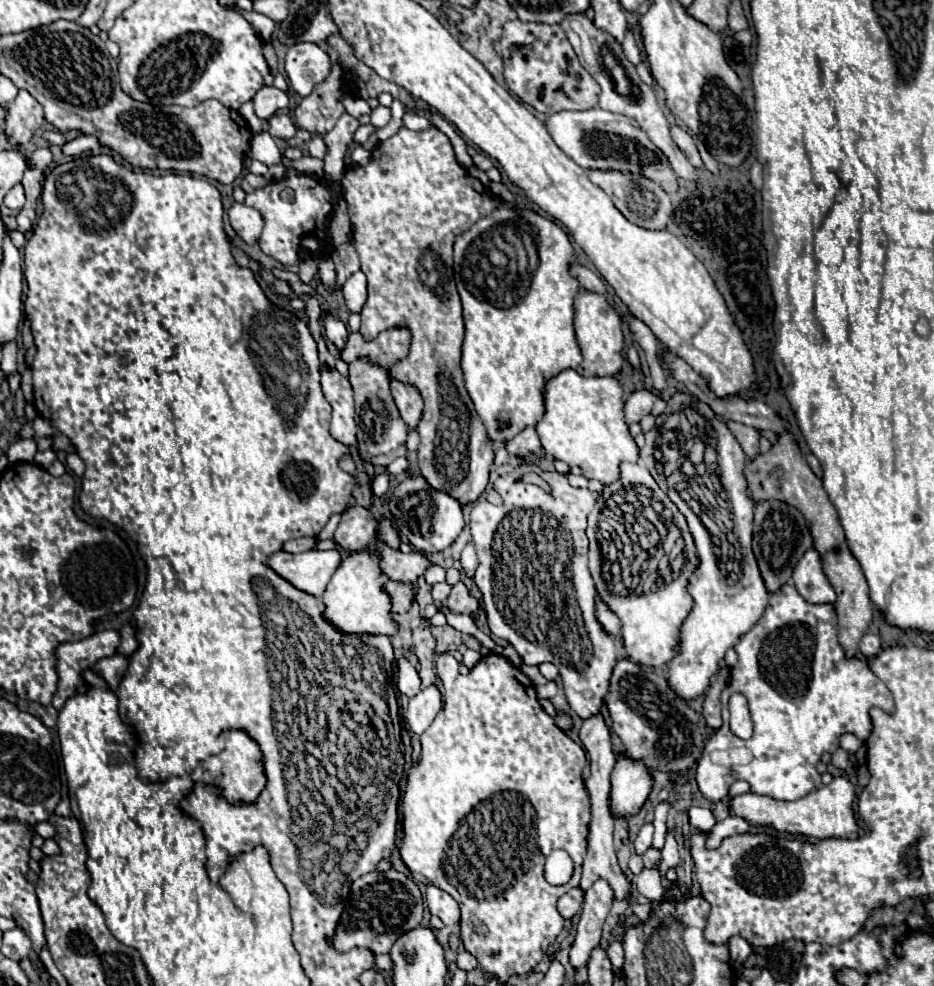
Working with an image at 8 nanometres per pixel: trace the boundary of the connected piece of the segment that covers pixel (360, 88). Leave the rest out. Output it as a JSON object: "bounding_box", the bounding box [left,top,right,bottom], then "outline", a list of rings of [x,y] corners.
{"bounding_box":[293,33,417,135],"outline":[[[333,33],[333,35],[327,39],[327,53],[329,53],[329,57],[331,57],[331,67],[333,67],[333,69],[331,69],[331,75],[329,75],[323,83],[319,83],[319,85],[315,87],[315,91],[313,91],[309,97],[305,97],[305,99],[297,105],[297,109],[295,109],[293,115],[295,115],[295,123],[297,123],[299,129],[309,131],[311,135],[323,135],[323,133],[331,131],[333,125],[335,125],[335,121],[345,113],[345,107],[343,107],[343,103],[341,103],[341,99],[343,99],[345,93],[351,93],[351,95],[361,97],[361,99],[379,97],[381,93],[389,93],[393,99],[401,101],[405,109],[417,111],[415,99],[413,99],[403,87],[399,87],[399,85],[395,85],[395,83],[391,83],[391,81],[381,79],[373,69],[369,69],[363,61],[359,61],[359,59],[353,55],[351,47],[341,39],[339,33]]]}

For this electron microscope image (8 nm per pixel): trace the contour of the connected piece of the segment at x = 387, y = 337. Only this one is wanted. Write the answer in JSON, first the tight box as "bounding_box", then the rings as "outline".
{"bounding_box":[341,329,411,369],"outline":[[[391,329],[379,333],[375,341],[365,341],[361,333],[349,333],[347,345],[341,349],[341,359],[351,363],[357,357],[369,357],[371,361],[389,369],[397,359],[403,359],[409,351],[411,333],[407,329]]]}

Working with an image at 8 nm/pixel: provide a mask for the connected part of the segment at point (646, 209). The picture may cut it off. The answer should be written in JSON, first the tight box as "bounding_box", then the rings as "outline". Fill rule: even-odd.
{"bounding_box":[589,171,673,231],"outline":[[[591,171],[589,179],[611,197],[613,205],[621,211],[621,215],[627,221],[631,221],[643,229],[651,229],[651,231],[667,229],[673,207],[671,207],[669,195],[657,183],[653,183],[641,175],[629,175],[629,173],[619,173],[619,171]]]}

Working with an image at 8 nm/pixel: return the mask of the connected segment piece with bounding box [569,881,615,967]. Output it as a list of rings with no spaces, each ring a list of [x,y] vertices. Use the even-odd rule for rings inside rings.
[[[595,881],[585,891],[583,913],[575,931],[575,941],[569,953],[569,961],[573,967],[583,967],[589,961],[589,953],[599,945],[603,921],[611,909],[615,895],[611,893],[611,885],[607,881]]]

